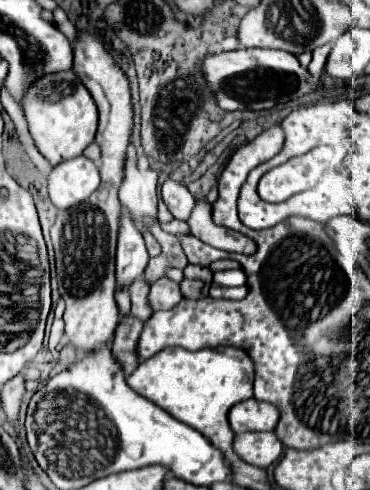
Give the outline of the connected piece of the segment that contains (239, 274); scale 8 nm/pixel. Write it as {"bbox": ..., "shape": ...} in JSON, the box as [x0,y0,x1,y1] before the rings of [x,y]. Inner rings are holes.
{"bbox":[214,270,246,286],"shape":[[[224,270],[214,272],[214,283],[220,286],[242,286],[246,284],[244,270]]]}

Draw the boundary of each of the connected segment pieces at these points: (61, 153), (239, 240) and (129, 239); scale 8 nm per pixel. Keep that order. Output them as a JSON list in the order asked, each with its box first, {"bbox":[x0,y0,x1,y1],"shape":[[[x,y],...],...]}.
[{"bbox":[22,70,98,166],"shape":[[[74,70],[56,72],[34,82],[22,102],[30,134],[52,166],[76,158],[94,140],[98,128],[98,110],[86,86],[78,80]]]},{"bbox":[186,198,256,254],"shape":[[[206,198],[196,200],[196,206],[186,222],[188,222],[190,232],[194,236],[198,236],[202,242],[206,242],[218,250],[240,252],[240,254],[254,254],[256,252],[256,244],[248,236],[214,224],[212,206]]]},{"bbox":[116,206,148,286],"shape":[[[122,206],[120,230],[118,230],[118,252],[116,252],[116,282],[118,286],[132,284],[138,276],[142,276],[148,264],[146,244],[142,240],[142,232],[134,228],[134,220]]]}]

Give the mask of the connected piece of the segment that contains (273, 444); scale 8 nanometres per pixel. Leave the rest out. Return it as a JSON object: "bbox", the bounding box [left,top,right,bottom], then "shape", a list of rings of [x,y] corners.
{"bbox":[234,432,284,468],"shape":[[[246,432],[234,436],[234,450],[244,462],[268,468],[280,458],[284,444],[274,432]]]}

